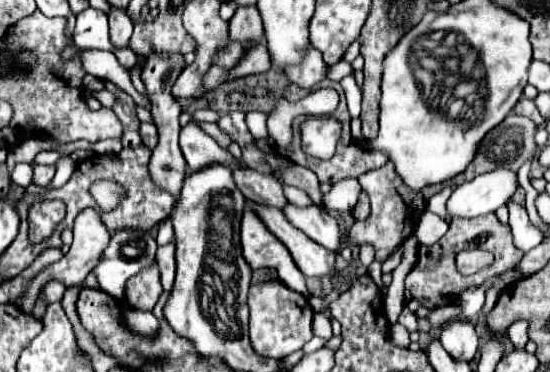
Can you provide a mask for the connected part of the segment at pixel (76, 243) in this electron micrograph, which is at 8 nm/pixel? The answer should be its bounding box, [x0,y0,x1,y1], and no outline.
[21,207,109,315]

